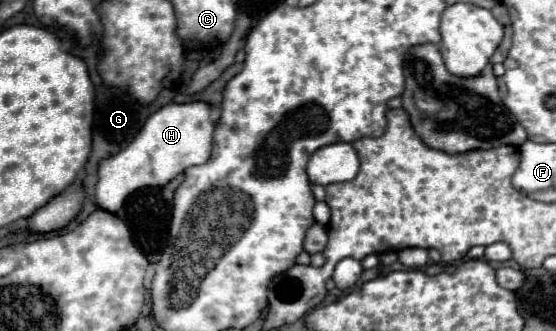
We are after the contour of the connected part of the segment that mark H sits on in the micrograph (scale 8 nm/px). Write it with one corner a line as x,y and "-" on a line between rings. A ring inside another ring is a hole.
207,102
167,104
153,112
127,148
99,162
95,184
95,198
99,208
117,214
125,198
135,190
165,186
185,168
205,164
211,156
213,130
215,122
211,122
211,106

